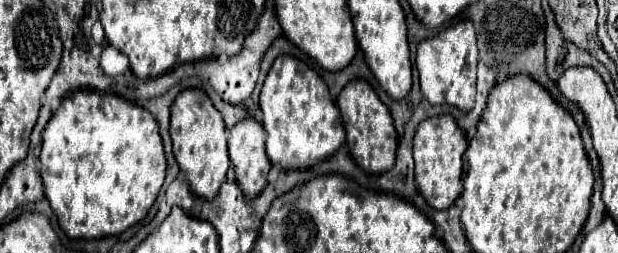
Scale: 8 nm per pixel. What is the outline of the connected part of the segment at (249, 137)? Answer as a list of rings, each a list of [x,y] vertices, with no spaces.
[[[245,118],[229,130],[229,158],[245,200],[253,200],[267,184],[271,162],[265,156],[265,128]]]

